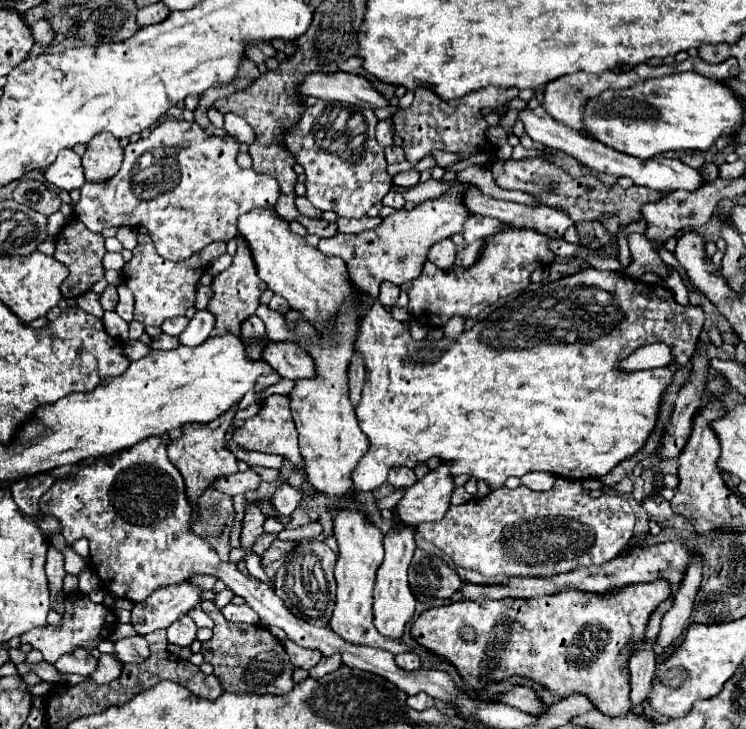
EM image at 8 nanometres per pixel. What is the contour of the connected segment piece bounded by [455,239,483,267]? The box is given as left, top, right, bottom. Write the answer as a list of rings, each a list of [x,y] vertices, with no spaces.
[[[479,239],[479,241],[467,245],[463,251],[459,251],[455,263],[461,265],[461,267],[469,267],[469,265],[473,265],[473,261],[477,261],[477,255],[479,255],[479,249],[481,249],[481,241],[483,241],[483,239]]]

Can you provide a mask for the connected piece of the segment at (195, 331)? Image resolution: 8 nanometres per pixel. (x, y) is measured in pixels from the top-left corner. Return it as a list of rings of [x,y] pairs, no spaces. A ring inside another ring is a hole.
[[[207,309],[197,311],[195,317],[191,319],[189,327],[179,335],[179,341],[187,347],[197,347],[197,345],[201,345],[203,341],[209,339],[213,329],[215,329],[215,315],[209,313]]]

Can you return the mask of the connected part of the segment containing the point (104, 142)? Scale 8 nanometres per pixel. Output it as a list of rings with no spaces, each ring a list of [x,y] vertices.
[[[97,133],[93,141],[87,143],[87,151],[83,155],[83,169],[89,181],[105,181],[113,173],[117,173],[123,161],[123,147],[119,139],[111,133]]]

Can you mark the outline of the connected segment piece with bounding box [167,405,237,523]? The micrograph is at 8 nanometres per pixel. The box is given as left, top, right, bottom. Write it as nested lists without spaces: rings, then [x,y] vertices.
[[[235,405],[235,409],[229,409],[229,413],[225,413],[225,417],[217,417],[217,421],[211,421],[209,425],[185,425],[183,437],[177,441],[171,441],[167,447],[169,461],[173,465],[177,465],[177,469],[183,475],[183,481],[185,481],[185,493],[187,493],[187,499],[193,509],[191,523],[199,521],[197,499],[213,485],[213,481],[217,481],[219,477],[237,473],[237,459],[229,449],[225,449],[225,433],[231,427],[235,411],[237,411],[237,405]]]

